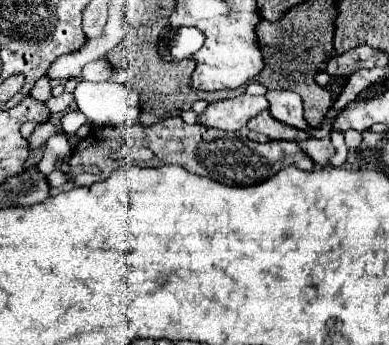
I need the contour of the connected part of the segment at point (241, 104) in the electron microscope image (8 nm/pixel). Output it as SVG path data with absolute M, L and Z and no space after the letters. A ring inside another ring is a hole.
M244 93L236 98L212 102L204 114L200 114L200 124L238 132L242 130L250 118L268 110L266 96L250 96Z

